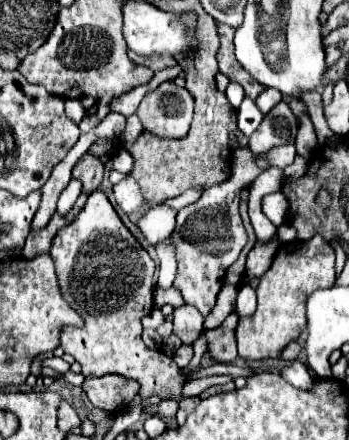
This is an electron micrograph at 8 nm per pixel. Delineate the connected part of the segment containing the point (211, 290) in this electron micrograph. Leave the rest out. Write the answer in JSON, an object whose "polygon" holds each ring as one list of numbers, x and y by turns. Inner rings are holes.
{"polygon":[[247,146,233,152,232,162,231,178,223,184,207,188,195,204,185,206,177,214,177,226,171,234,177,256,177,276,173,288,179,290,183,300,195,306,203,316,207,316,215,306,217,292,225,280,225,270,237,260,239,252,247,244,247,234,239,218,239,192,243,186,251,186,263,171,256,165,256,157]]}

